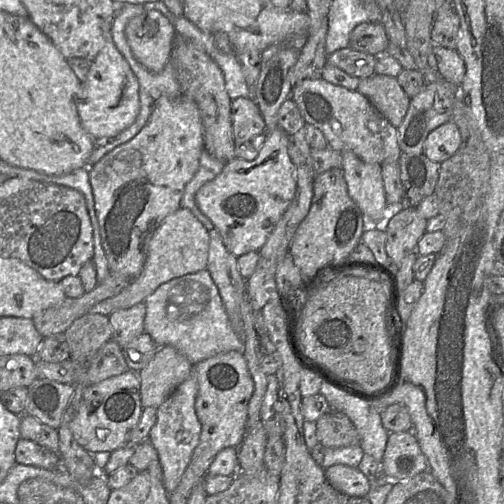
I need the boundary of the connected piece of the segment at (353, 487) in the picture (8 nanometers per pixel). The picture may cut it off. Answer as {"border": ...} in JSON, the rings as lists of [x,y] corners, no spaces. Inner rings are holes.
{"border":[[[335,464],[325,469],[325,477],[335,490],[349,497],[366,497],[370,491],[369,480],[358,468]]]}

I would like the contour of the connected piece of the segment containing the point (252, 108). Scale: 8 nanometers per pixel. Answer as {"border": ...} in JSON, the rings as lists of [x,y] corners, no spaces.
{"border":[[[238,97],[231,101],[232,130],[235,145],[266,133],[266,125],[254,98]]]}

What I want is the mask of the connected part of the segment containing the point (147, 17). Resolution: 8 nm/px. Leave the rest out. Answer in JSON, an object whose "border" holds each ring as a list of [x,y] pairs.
{"border":[[[144,10],[128,21],[125,36],[135,59],[149,71],[158,73],[171,58],[176,31],[160,11]]]}

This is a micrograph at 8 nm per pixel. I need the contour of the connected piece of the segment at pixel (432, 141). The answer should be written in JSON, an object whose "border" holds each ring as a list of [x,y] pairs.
{"border":[[[446,122],[427,136],[423,153],[433,162],[442,163],[452,157],[461,144],[461,135],[457,125],[452,122]]]}

